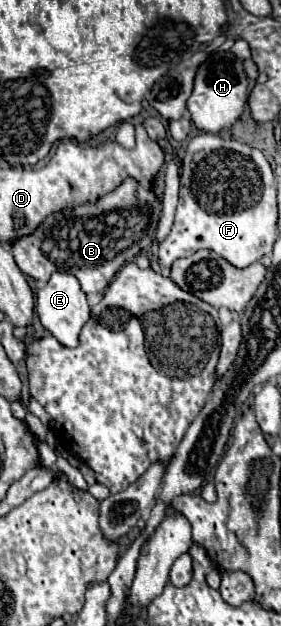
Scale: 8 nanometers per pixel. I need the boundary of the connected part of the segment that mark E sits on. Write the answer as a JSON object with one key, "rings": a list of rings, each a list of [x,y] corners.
{"rings":[[[53,273],[51,279],[43,287],[37,289],[35,311],[41,319],[41,325],[65,347],[77,347],[79,345],[79,333],[91,317],[85,293],[81,291],[79,281],[69,273]]]}

